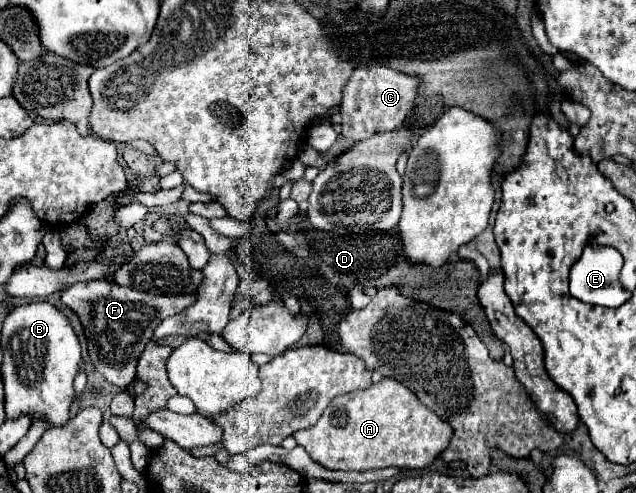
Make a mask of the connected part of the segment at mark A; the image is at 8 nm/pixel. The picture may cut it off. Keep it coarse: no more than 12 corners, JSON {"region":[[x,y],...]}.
{"region":[[385,378],[293,434],[327,470],[425,468],[451,426]]}

